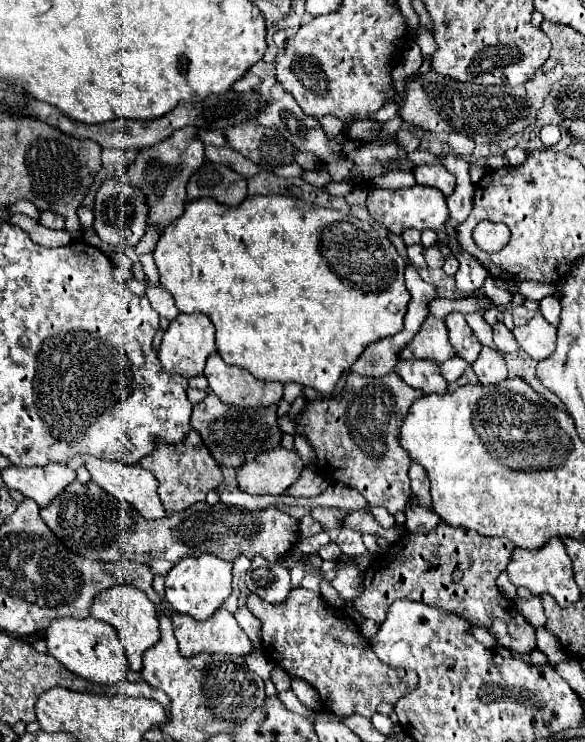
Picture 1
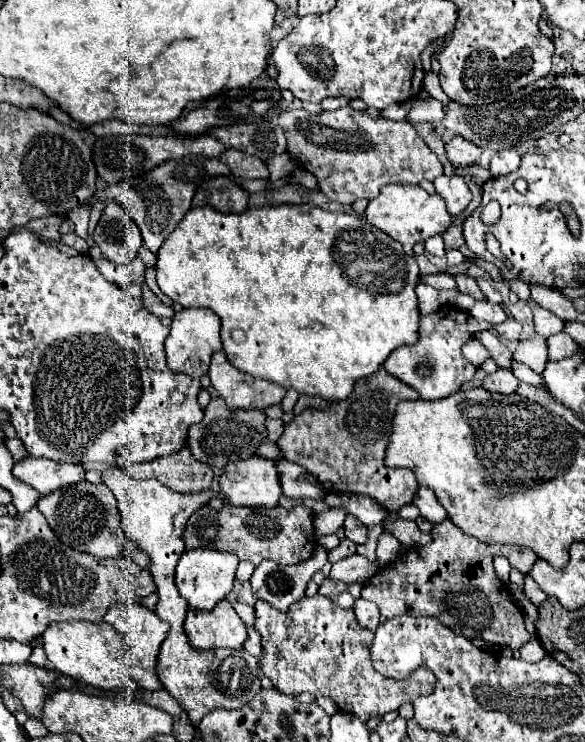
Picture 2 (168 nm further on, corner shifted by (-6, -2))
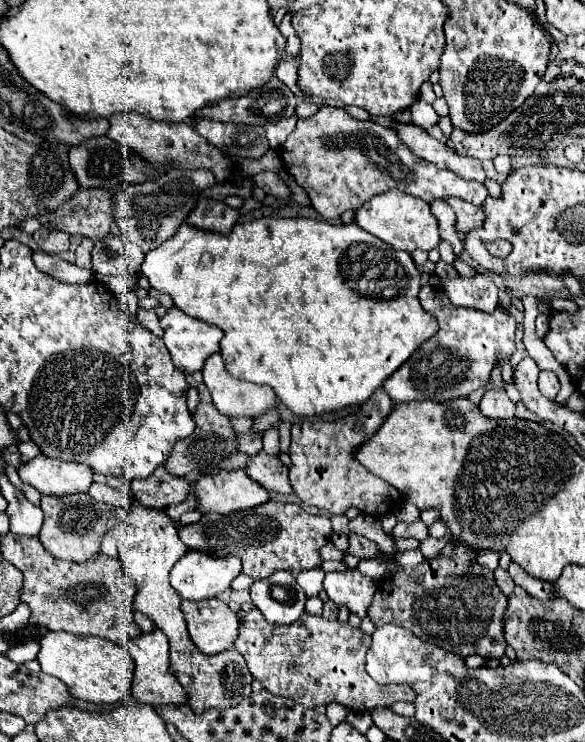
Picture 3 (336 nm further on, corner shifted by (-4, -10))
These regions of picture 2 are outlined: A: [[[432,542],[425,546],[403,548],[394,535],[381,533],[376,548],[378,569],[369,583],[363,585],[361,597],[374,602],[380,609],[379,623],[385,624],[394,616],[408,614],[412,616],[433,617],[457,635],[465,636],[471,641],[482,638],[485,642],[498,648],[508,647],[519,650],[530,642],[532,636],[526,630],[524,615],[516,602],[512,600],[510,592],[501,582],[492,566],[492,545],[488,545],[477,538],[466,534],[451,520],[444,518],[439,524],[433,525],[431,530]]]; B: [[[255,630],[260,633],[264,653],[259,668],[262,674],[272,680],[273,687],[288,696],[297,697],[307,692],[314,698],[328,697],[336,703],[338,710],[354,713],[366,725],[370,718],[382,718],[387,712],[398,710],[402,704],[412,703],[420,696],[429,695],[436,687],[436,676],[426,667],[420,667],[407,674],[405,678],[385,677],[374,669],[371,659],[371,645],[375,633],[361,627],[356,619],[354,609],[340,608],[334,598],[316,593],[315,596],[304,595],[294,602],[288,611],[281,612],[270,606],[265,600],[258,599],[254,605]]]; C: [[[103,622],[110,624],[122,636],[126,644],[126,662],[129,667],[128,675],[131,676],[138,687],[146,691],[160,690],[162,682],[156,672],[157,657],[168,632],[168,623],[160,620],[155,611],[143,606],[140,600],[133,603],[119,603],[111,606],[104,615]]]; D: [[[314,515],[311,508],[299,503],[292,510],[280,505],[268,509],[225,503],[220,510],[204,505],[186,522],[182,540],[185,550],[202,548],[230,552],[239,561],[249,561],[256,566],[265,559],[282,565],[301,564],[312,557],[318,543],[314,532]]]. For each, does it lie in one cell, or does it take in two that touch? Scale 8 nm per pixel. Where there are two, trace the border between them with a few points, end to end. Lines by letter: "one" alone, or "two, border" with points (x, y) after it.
A: two, border (402, 547), (394, 560), (378, 566)
B: one
C: one
D: one

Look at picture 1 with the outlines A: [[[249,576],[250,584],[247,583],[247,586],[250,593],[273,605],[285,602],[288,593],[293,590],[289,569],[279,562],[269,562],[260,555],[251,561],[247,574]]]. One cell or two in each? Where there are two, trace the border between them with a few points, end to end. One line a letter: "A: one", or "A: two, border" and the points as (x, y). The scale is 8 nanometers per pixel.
A: one

